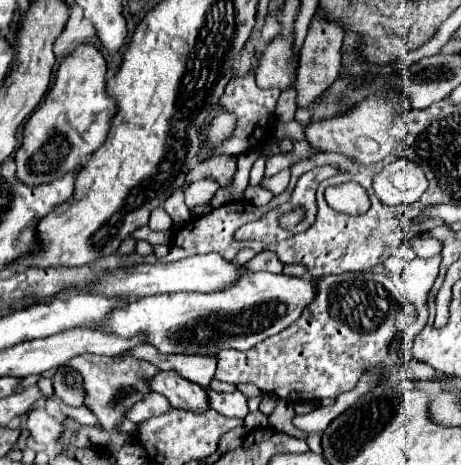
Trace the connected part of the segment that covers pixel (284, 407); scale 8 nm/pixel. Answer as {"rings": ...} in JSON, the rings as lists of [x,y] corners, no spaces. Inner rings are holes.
{"rings":[[[278,399],[274,411],[268,416],[269,427],[282,431],[297,439],[306,439],[307,434],[292,424],[295,416],[294,406],[286,399]]]}

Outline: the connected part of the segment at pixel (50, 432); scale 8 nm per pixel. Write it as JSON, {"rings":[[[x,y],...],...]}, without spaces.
{"rings":[[[31,409],[27,413],[27,429],[37,443],[59,443],[63,425],[53,419],[45,409]]]}

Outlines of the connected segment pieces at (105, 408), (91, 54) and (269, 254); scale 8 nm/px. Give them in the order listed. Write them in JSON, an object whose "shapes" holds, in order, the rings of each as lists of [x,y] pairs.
{"shapes":[[[[77,355],[75,359],[69,361],[69,365],[83,375],[83,379],[85,379],[85,391],[87,391],[85,405],[97,415],[97,419],[101,423],[101,429],[93,429],[93,427],[79,425],[77,421],[67,419],[65,427],[77,429],[77,435],[71,441],[71,447],[75,447],[75,449],[81,449],[81,447],[93,447],[93,449],[103,447],[107,443],[107,439],[111,437],[111,433],[117,431],[117,425],[123,419],[123,413],[133,403],[137,403],[139,399],[143,399],[145,393],[149,393],[147,381],[155,375],[155,365],[153,363],[145,363],[141,359],[135,359],[135,357],[129,357],[129,355],[123,355],[123,357]]],[[[83,43],[69,53],[57,69],[55,83],[45,95],[39,109],[27,119],[21,147],[15,153],[17,177],[27,185],[41,185],[63,177],[75,169],[83,155],[85,159],[103,145],[113,115],[117,113],[115,99],[107,93],[107,61],[101,51]]],[[[261,251],[257,253],[249,263],[245,263],[247,271],[271,271],[271,273],[281,273],[283,263],[277,259],[273,251]]]]}

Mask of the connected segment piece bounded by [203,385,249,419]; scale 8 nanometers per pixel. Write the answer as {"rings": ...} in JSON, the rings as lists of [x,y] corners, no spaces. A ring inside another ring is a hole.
{"rings":[[[209,385],[203,387],[203,391],[207,391],[207,395],[211,395],[211,409],[215,409],[217,413],[221,413],[225,417],[241,417],[243,419],[249,413],[247,397],[241,391],[219,393],[219,391],[213,391]]]}

